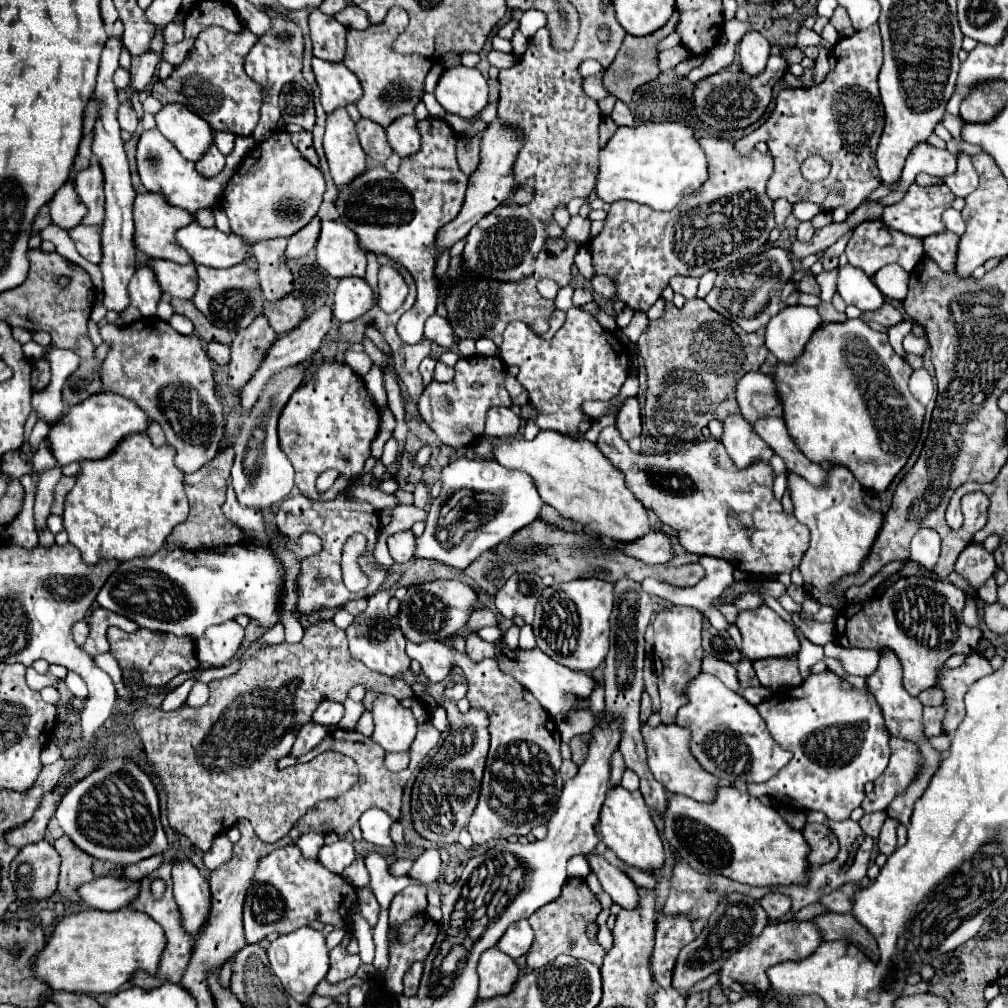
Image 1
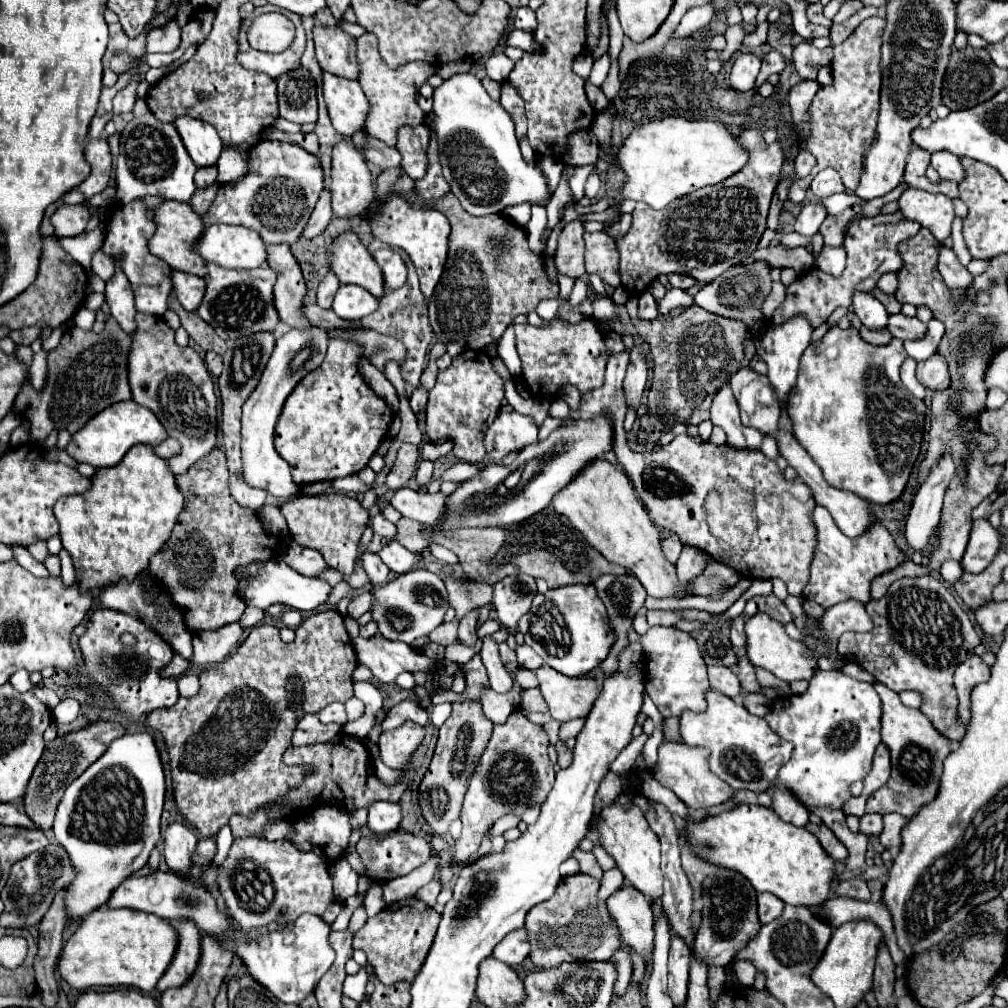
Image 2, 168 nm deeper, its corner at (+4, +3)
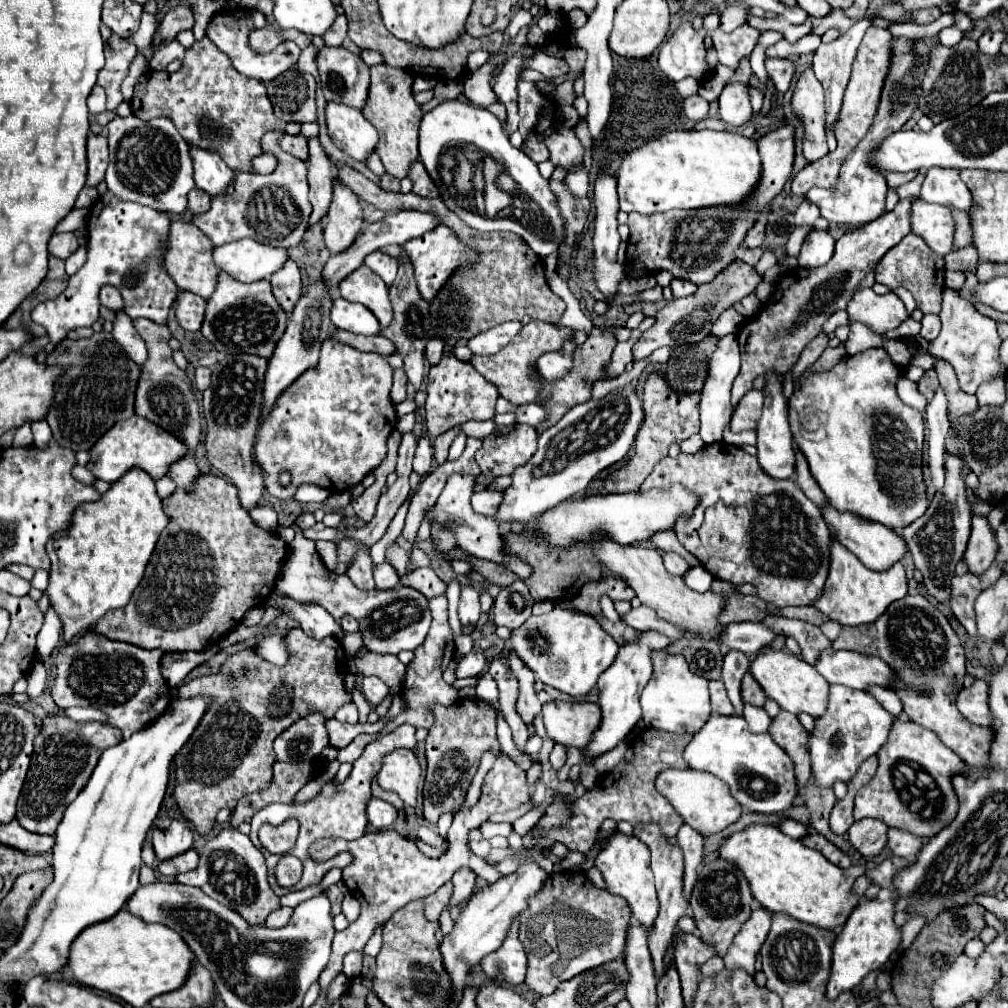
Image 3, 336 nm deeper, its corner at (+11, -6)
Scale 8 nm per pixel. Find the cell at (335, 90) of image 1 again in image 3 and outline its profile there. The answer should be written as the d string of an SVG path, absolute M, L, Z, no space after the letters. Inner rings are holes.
M327 103L327 127L333 143L357 161L365 163L377 147L379 133L359 109Z

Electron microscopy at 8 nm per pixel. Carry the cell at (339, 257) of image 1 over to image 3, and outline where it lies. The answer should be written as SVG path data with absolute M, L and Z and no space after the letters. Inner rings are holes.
M365 265L357 269L357 273L345 277L345 281L339 283L341 297L347 301L361 303L373 311L373 315L379 319L381 327L389 327L393 321L393 307L389 301L387 285Z

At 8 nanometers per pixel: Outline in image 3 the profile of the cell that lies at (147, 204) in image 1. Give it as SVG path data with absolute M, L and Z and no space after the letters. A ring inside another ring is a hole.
M183 221L171 223L165 267L181 291L195 293L203 299L209 299L215 293L217 275L221 273L221 269L213 261L213 249L215 245L209 241L209 237L205 237L205 233L201 233L193 223L183 223Z

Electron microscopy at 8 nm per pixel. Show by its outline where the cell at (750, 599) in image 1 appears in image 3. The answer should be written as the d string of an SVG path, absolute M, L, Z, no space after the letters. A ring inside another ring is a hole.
M769 615L763 623L773 625L773 629L797 639L797 643L801 645L801 651L803 651L803 659L809 665L813 665L813 661L817 661L817 653L821 649L831 647L831 641L827 641L827 637L821 633L821 629L817 625L811 625L805 621L791 621L791 619L783 619L777 615Z

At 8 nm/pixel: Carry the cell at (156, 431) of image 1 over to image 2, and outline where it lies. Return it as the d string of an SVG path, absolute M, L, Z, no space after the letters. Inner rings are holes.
M166 438L164 442L160 442L160 444L154 446L154 452L156 452L160 458L170 458L170 456L174 456L178 450L180 450L180 444L176 444L176 440L172 440L172 438Z

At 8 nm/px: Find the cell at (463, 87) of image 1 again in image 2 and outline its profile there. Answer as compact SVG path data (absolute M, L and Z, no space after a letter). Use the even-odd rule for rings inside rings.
M454 74L434 88L432 112L436 114L432 128L438 134L444 178L468 214L498 214L510 204L546 204L550 200L540 168L536 164L526 164L520 154L518 138L508 112L488 96L482 82L474 74Z

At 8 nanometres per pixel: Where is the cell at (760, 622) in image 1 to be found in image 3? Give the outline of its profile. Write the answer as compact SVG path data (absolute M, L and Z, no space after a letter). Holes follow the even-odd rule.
M785 651L761 653L751 663L751 675L759 681L759 685L767 693L767 697L777 701L781 709L785 709L793 715L807 713L813 719L825 715L827 701L829 701L829 683L813 669L813 665L805 663L803 659L799 659L791 653L785 653Z

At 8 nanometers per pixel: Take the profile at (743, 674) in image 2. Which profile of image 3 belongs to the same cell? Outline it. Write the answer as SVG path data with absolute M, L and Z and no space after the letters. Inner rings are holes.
M745 673L743 683L741 683L741 693L743 693L743 701L751 703L751 705L763 707L765 701L767 701L765 691L761 689L761 685L755 681L755 677L751 673Z

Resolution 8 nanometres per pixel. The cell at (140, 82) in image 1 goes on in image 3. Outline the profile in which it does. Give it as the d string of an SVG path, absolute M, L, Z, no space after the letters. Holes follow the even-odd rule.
M189 5L173 7L157 27L153 49L157 49L157 45L161 45L161 41L175 39L177 33L181 33L185 29L193 29L193 25L195 25L195 19L193 19L193 9Z

